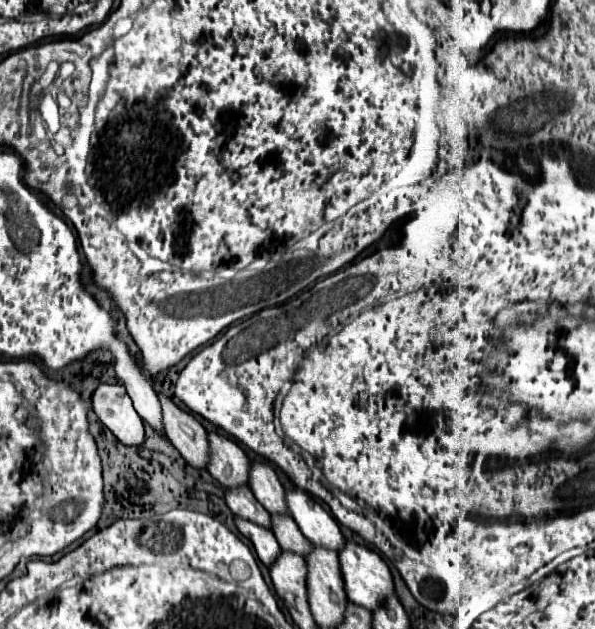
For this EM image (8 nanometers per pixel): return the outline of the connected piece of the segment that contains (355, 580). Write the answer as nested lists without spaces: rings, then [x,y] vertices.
[[[346,543],[340,551],[340,565],[352,603],[374,611],[394,595],[392,573],[378,553],[356,543]]]

